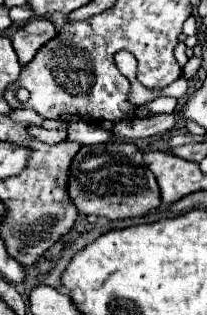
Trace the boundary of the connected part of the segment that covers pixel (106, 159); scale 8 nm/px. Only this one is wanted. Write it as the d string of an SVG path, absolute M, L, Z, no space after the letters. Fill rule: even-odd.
M107 142L83 146L69 168L69 198L81 214L105 216L109 220L143 216L161 204L159 186L145 166L141 150L131 142Z

